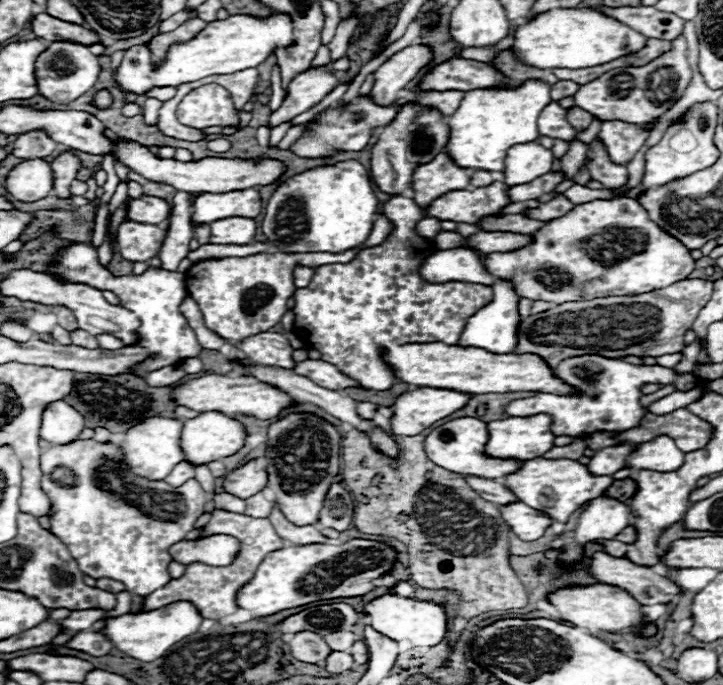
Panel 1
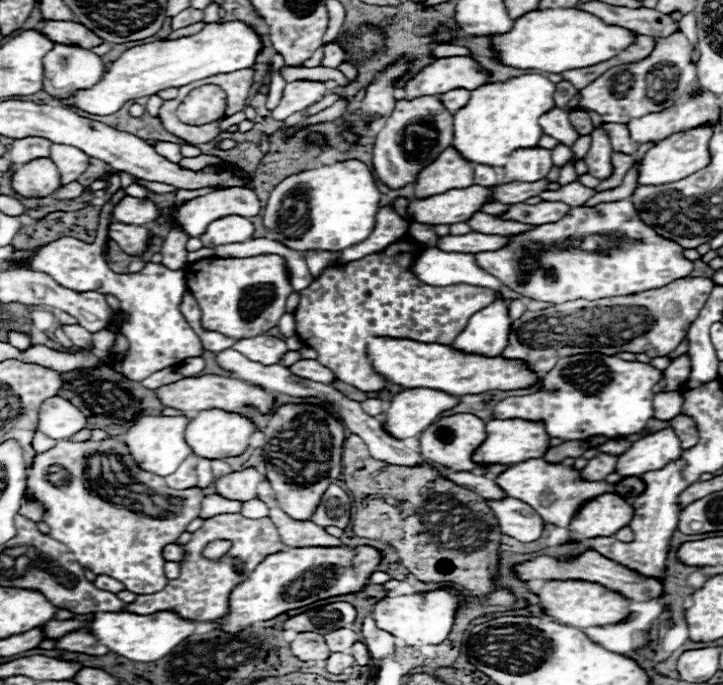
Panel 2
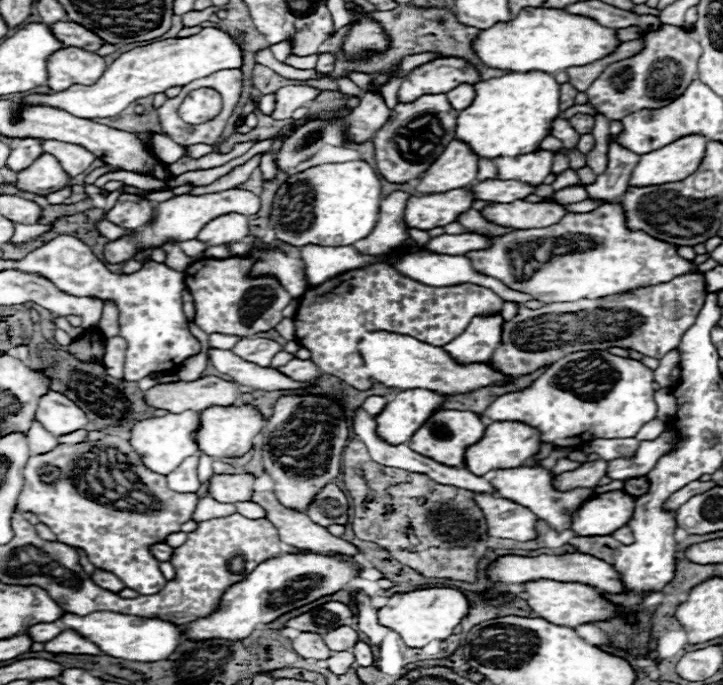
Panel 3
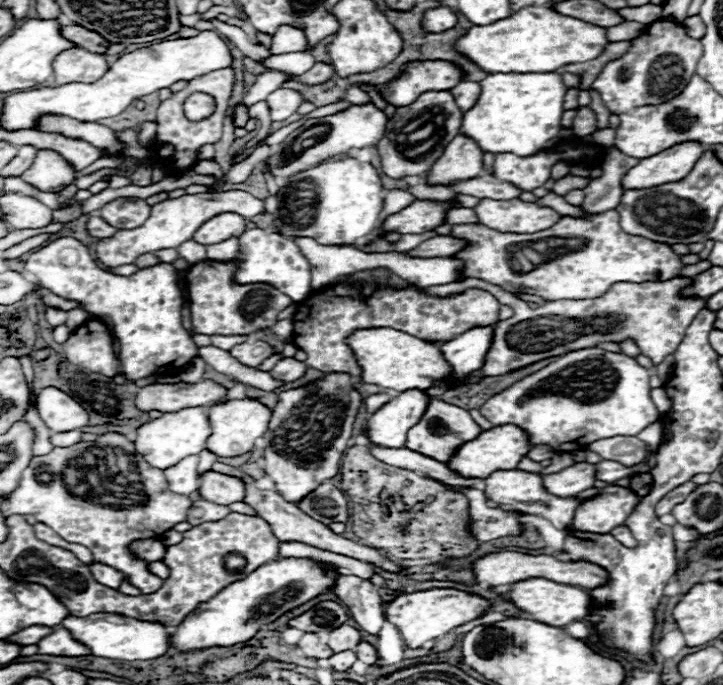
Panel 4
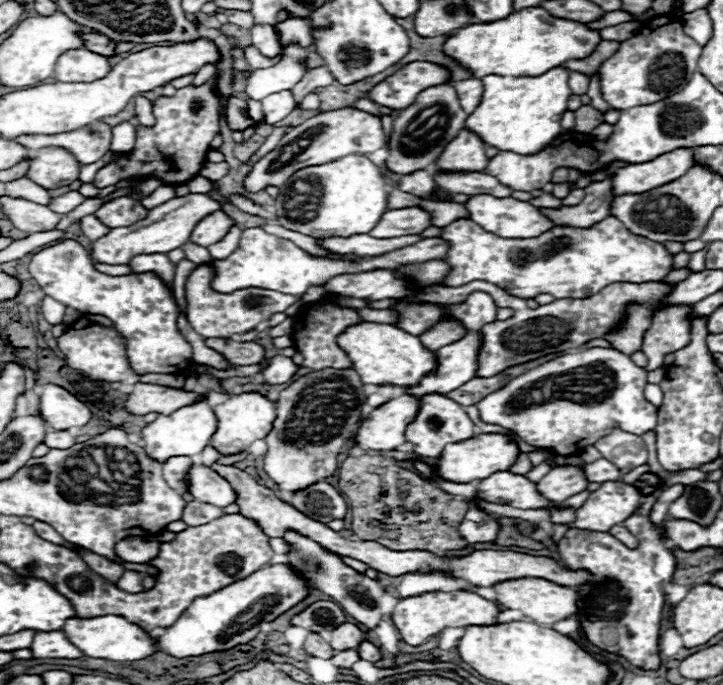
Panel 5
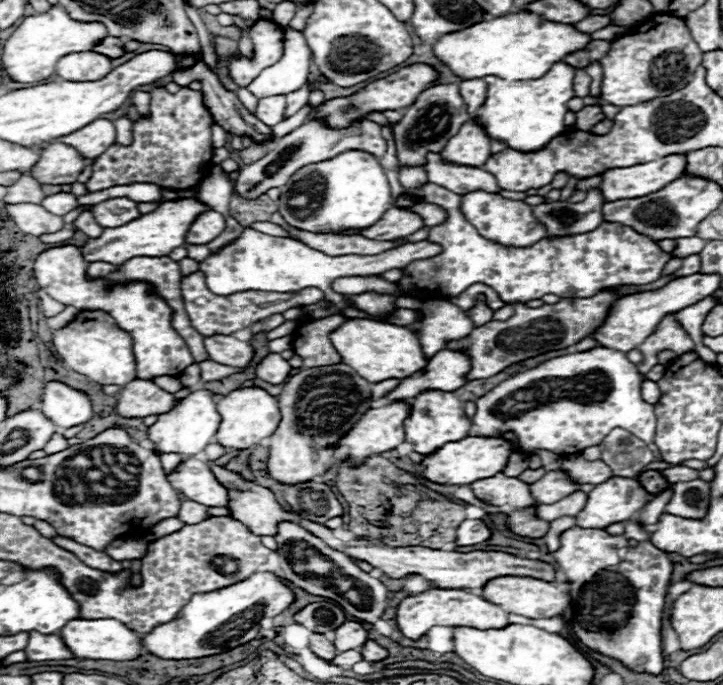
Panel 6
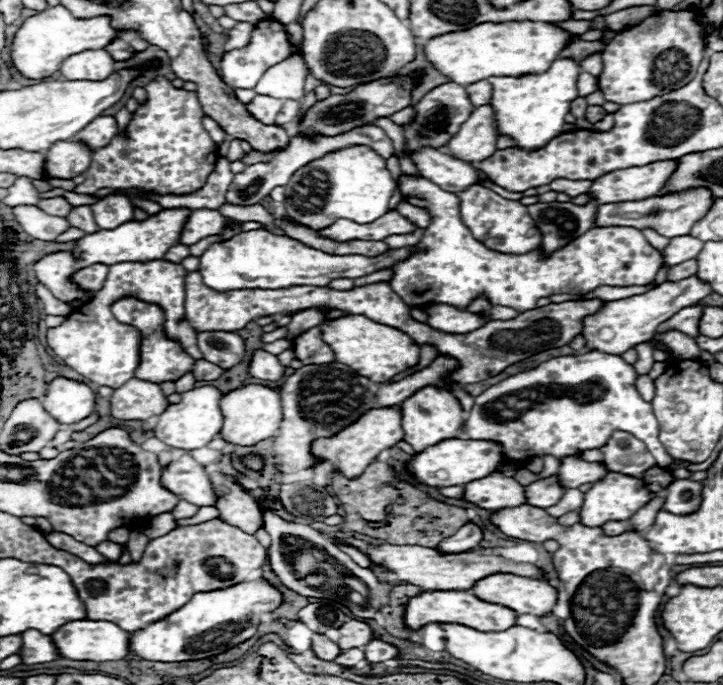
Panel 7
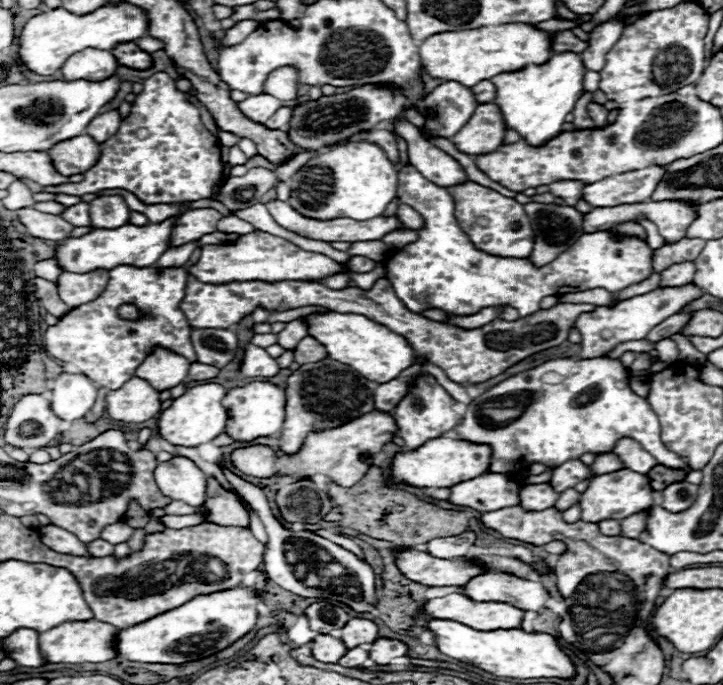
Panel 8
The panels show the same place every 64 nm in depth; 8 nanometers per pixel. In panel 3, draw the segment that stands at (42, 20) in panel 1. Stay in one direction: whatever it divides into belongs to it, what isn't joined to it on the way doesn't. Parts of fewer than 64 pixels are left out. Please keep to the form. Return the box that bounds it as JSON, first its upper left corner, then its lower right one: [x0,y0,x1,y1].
[50,22,104,52]

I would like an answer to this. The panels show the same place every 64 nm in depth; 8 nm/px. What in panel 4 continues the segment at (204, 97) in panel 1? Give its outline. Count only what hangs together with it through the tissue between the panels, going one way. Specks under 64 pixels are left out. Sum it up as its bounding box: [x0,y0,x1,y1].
[184,92,216,122]

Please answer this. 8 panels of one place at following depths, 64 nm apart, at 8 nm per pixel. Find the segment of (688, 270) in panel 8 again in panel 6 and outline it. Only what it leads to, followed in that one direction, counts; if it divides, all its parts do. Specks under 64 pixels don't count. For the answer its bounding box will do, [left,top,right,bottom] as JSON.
[674,254,700,278]

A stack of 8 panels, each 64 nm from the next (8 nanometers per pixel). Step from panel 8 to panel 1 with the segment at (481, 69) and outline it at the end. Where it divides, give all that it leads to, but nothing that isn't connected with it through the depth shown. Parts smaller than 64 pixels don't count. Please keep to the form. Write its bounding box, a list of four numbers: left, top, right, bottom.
[512,8,648,68]

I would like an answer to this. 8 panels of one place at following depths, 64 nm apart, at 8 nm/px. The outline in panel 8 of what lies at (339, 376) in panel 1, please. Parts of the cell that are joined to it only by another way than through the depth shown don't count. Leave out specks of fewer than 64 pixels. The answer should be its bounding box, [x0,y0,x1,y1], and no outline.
[240,344,280,378]

